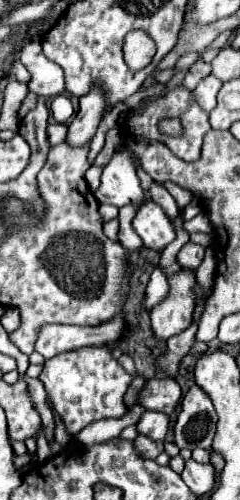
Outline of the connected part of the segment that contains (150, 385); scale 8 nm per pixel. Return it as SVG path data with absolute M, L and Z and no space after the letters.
M147 379L139 395L139 403L145 409L161 411L167 415L171 415L177 409L179 401L181 401L181 387L173 379Z

